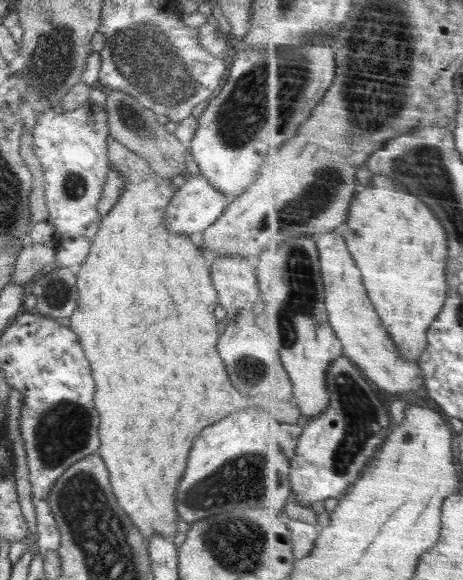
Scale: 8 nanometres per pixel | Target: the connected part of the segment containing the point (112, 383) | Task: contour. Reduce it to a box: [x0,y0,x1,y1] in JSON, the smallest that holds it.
[69,136,257,542]

